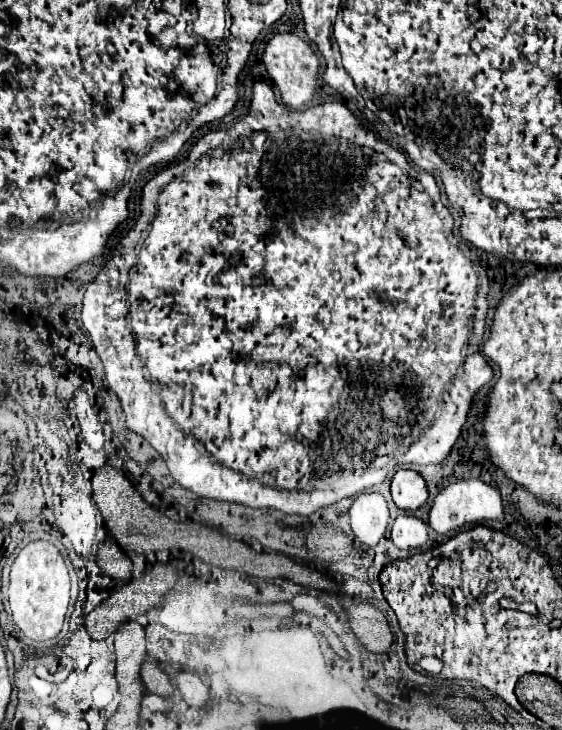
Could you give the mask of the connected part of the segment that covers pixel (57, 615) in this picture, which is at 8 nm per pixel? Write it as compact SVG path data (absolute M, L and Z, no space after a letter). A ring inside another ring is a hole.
M46 540L30 542L16 556L10 572L10 610L14 624L32 640L52 640L62 630L68 600L70 600L70 576L66 562L58 548ZM38 548L38 552L34 552Z

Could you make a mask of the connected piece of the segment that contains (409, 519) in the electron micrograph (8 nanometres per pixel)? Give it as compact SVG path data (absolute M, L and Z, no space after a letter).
M402 514L394 520L392 524L392 542L402 548L402 550L414 550L424 546L428 540L428 526L412 516L412 514Z

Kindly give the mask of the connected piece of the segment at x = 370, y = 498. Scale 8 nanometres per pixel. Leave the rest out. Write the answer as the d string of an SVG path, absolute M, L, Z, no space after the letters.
M360 494L348 510L352 532L360 542L378 542L388 526L388 506L380 494Z

